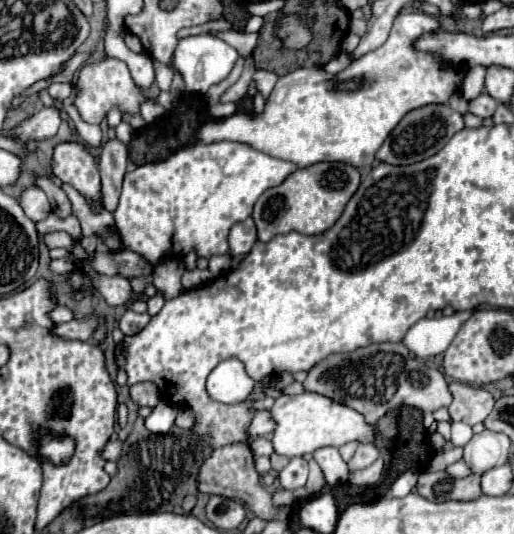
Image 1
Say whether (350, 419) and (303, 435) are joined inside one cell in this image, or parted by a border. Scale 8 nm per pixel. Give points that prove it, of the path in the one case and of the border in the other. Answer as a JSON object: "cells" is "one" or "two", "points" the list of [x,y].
{"cells":"one","points":[[325,424]]}

